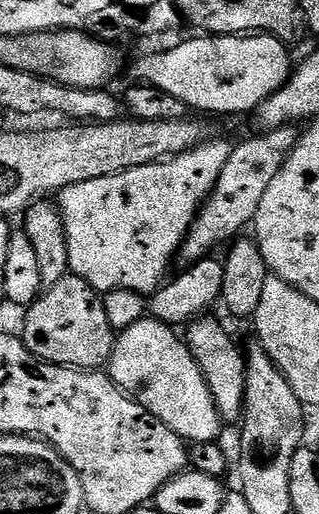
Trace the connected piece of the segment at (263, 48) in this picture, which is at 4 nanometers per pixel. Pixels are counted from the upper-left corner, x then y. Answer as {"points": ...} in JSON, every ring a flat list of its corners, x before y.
{"points":[[250,32,244,36,201,36,181,42,162,54,149,54,137,66,142,83,171,92,175,100,183,100,190,111,206,110,209,114,249,114,256,111,272,94,282,90,291,77,289,50,280,37,264,32]]}

